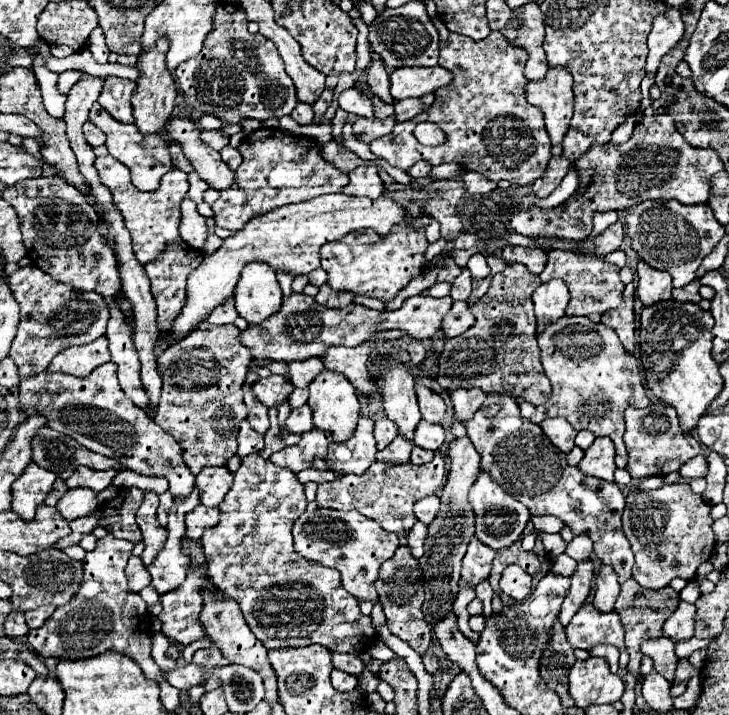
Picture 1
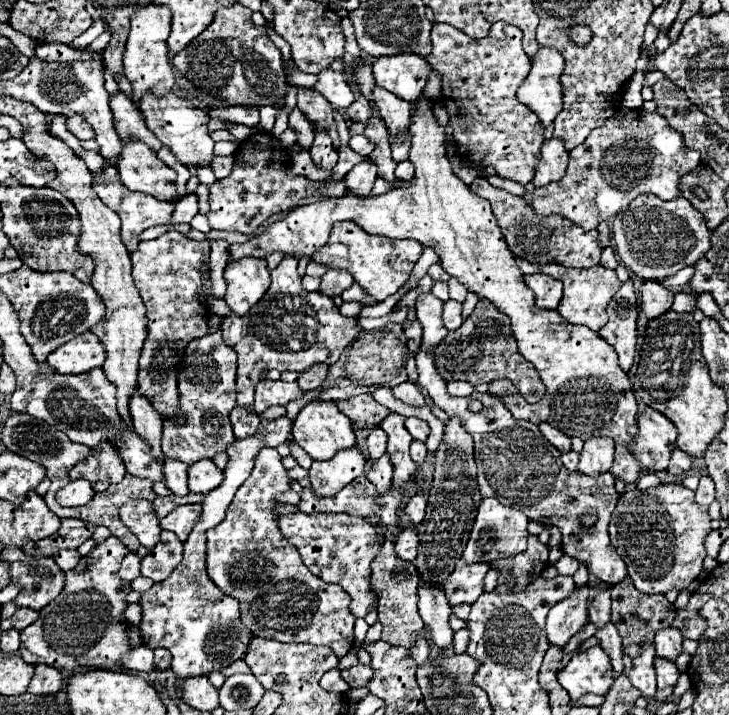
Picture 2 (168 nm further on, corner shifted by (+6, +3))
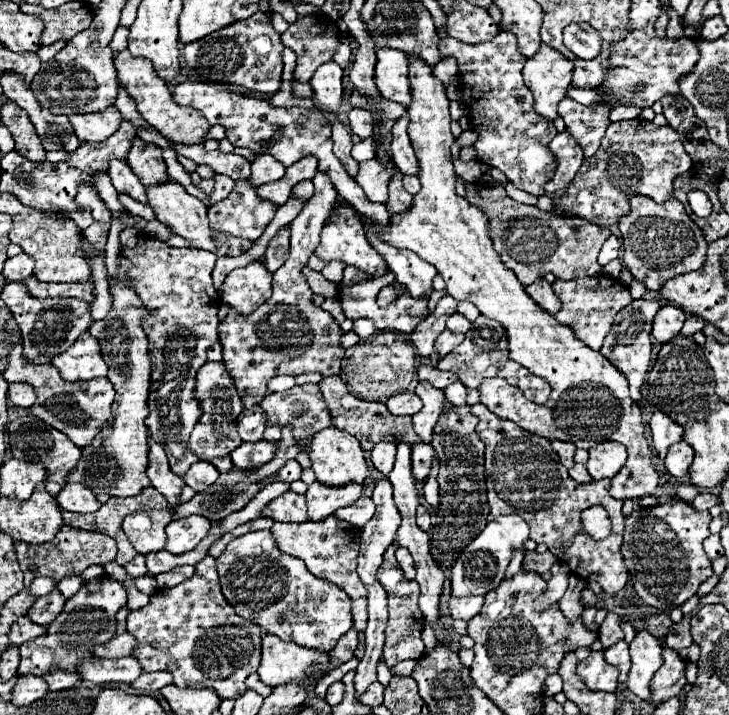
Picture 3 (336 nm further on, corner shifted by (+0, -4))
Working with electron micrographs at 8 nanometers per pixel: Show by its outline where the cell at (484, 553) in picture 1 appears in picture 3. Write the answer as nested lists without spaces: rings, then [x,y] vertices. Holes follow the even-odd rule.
[[[483,595],[479,597],[461,597],[461,599],[449,599],[449,613],[453,619],[463,619],[469,621],[473,615],[479,613],[479,609],[483,607]]]

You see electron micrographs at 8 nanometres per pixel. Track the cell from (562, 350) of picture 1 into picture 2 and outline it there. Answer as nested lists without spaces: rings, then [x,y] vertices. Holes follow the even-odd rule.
[[[425,94],[415,102],[409,134],[409,160],[415,164],[415,176],[409,186],[391,188],[387,194],[373,198],[341,196],[299,206],[291,210],[285,220],[271,224],[261,236],[255,236],[245,244],[231,244],[231,260],[245,256],[265,258],[271,252],[293,254],[299,258],[311,256],[325,246],[333,224],[339,220],[357,222],[367,234],[399,240],[411,238],[427,248],[433,248],[443,270],[451,278],[459,280],[479,298],[487,298],[499,312],[511,318],[511,330],[517,340],[519,354],[537,368],[543,384],[547,386],[545,396],[537,404],[526,402],[508,379],[492,381],[487,394],[499,398],[519,420],[529,420],[533,424],[547,422],[567,436],[577,436],[581,440],[589,440],[591,436],[613,438],[615,462],[609,472],[625,484],[635,484],[643,468],[629,452],[627,444],[637,434],[637,400],[627,374],[617,364],[617,352],[613,352],[613,348],[609,348],[597,332],[569,324],[557,310],[537,308],[535,294],[525,286],[523,274],[505,244],[489,202],[473,194],[471,188],[453,174],[451,162],[445,154],[445,128],[437,122],[431,110],[431,100]]]

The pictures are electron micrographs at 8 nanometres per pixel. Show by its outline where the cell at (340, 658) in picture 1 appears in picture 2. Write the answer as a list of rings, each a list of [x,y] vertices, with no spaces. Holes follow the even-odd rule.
[[[357,664],[357,666],[349,668],[349,670],[341,670],[341,676],[351,688],[363,688],[373,678],[373,668],[365,666],[365,664]]]

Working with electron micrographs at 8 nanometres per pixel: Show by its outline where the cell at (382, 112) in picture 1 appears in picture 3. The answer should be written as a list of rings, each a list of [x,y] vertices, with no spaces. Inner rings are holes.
[[[351,109],[349,111],[349,127],[355,135],[359,135],[361,139],[371,137],[371,125],[373,125],[373,117],[371,111],[367,109]]]

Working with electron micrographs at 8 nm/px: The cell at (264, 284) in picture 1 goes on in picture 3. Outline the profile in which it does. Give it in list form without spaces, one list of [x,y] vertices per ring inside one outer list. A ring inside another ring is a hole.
[[[257,261],[243,269],[235,269],[223,281],[219,297],[241,315],[249,315],[271,297],[271,273]]]

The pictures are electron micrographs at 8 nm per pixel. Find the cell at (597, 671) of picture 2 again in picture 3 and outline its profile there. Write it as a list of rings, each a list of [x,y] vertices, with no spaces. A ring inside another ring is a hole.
[[[593,651],[587,659],[579,661],[577,675],[591,691],[617,689],[617,671],[603,659],[603,651]]]

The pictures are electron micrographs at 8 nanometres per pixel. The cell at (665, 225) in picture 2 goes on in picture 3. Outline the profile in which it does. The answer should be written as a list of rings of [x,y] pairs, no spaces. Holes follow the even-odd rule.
[[[641,195],[631,197],[629,203],[631,203],[631,211],[629,215],[621,217],[619,231],[625,251],[623,255],[625,267],[633,273],[637,281],[643,281],[645,287],[651,291],[659,291],[659,287],[663,287],[667,279],[703,267],[707,241],[703,229],[695,225],[695,221],[685,213],[683,203],[679,203],[677,199],[655,203],[653,199]],[[651,217],[659,217],[659,221],[647,221]]]

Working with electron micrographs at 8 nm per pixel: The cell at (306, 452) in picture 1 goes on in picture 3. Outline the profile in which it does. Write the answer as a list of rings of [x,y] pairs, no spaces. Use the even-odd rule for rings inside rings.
[[[291,459],[291,461],[287,461],[287,463],[279,469],[279,481],[291,483],[291,481],[297,481],[297,479],[301,479],[301,465],[299,465],[295,459]]]

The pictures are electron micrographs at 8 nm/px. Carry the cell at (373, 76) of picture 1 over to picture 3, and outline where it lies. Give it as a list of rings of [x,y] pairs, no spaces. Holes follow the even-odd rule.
[[[407,113],[401,115],[391,129],[391,157],[403,175],[417,175],[419,165],[411,147],[411,139],[407,135]]]

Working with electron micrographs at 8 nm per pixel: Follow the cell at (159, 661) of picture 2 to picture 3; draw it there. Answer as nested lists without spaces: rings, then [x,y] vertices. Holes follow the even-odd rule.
[[[155,671],[155,673],[143,673],[139,679],[135,679],[131,683],[135,689],[143,691],[143,693],[151,693],[151,691],[159,691],[161,687],[171,685],[171,675],[167,675],[167,671]]]

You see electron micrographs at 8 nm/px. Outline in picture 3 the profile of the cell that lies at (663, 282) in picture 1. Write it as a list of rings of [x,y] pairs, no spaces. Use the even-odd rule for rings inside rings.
[[[667,303],[659,307],[655,321],[653,321],[653,337],[659,343],[667,343],[671,337],[675,337],[685,321],[685,311],[679,311],[679,307]]]

